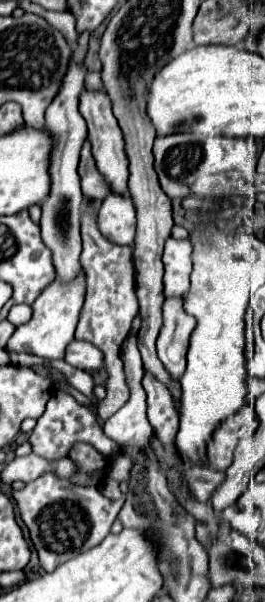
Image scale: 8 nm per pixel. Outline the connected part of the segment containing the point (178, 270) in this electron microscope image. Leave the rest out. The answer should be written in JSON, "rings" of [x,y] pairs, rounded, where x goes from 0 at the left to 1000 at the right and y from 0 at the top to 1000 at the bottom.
{"rings":[[[638,395],[623,402],[615,439],[615,492],[623,495],[683,495],[713,485],[713,455],[721,455],[721,422],[728,409],[713,399]]]}

